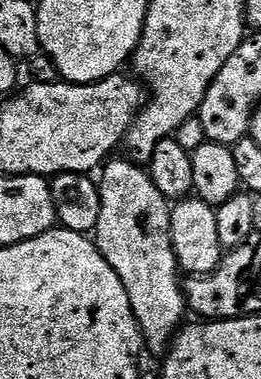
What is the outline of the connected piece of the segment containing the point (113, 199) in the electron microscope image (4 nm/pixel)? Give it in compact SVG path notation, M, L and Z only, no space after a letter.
M131 160L116 161L109 161L98 178L101 215L94 241L106 264L122 280L126 296L130 296L130 308L140 326L143 345L163 355L171 347L186 315L182 271L176 263L172 243L172 206L154 188L154 180L143 165Z

